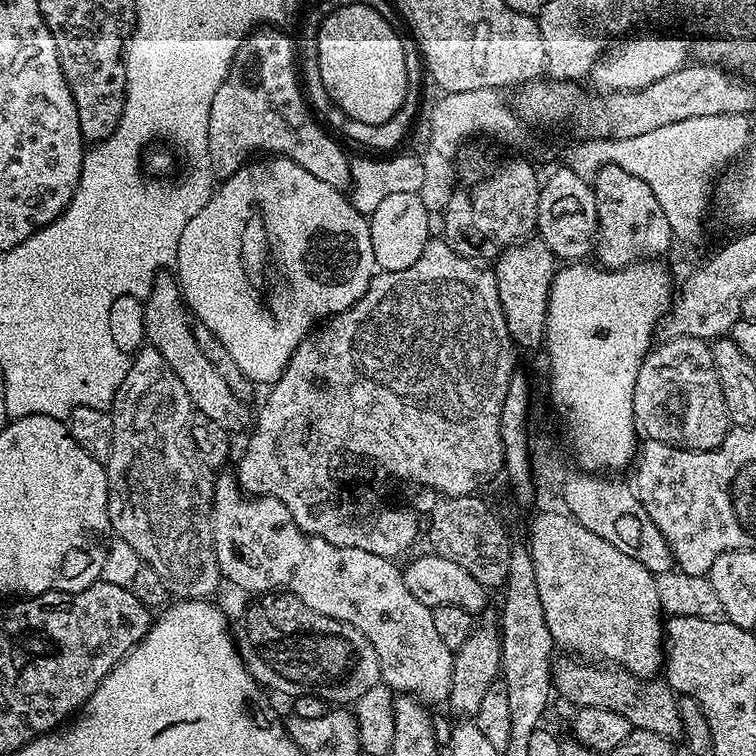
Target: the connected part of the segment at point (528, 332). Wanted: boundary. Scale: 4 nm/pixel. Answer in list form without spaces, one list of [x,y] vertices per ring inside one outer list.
[[[539,238],[521,240],[503,249],[494,262],[498,298],[506,314],[506,326],[513,341],[524,348],[536,348],[545,343],[548,322],[548,299],[558,271],[556,255]]]

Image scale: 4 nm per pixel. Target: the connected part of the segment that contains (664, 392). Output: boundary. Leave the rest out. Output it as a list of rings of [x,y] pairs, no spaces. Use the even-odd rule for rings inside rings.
[[[679,336],[673,340],[657,343],[649,351],[634,382],[632,405],[637,429],[647,439],[666,442],[675,448],[689,448],[695,452],[714,450],[730,431],[726,398],[722,398],[722,386],[718,382],[718,370],[714,370],[712,349],[698,338]]]

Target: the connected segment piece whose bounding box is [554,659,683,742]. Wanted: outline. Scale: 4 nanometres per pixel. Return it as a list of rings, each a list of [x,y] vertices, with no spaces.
[[[557,659],[554,664],[554,688],[576,708],[605,708],[622,714],[631,722],[633,729],[653,732],[667,740],[679,741],[683,737],[682,718],[677,697],[667,683],[660,678],[641,678],[630,674],[625,668],[597,666],[592,662]]]

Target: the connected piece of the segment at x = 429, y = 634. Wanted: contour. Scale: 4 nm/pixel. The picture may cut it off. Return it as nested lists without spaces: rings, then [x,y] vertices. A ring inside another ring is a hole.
[[[224,474],[215,477],[214,483],[216,489],[214,490],[214,498],[212,499],[212,541],[216,547],[216,561],[220,567],[221,577],[227,583],[229,580],[230,583],[237,584],[244,592],[256,592],[252,594],[267,594],[273,590],[289,592],[291,596],[296,596],[302,602],[306,602],[306,606],[310,606],[310,610],[318,610],[318,614],[326,614],[336,620],[341,620],[344,624],[354,626],[354,630],[361,632],[370,642],[370,646],[374,646],[374,654],[378,654],[378,662],[380,663],[380,679],[386,687],[392,689],[393,693],[396,694],[411,694],[428,706],[433,706],[432,704],[443,705],[450,694],[452,657],[454,652],[453,649],[446,646],[446,642],[442,642],[442,637],[438,635],[438,629],[434,627],[432,609],[422,606],[422,602],[418,602],[418,598],[414,598],[414,594],[410,594],[410,590],[406,590],[406,582],[404,581],[404,573],[401,565],[393,562],[389,557],[369,554],[367,550],[336,546],[328,541],[324,541],[321,537],[309,536],[295,525],[289,510],[287,510],[286,506],[278,498],[259,495],[255,498],[249,498],[242,491],[235,475],[222,475]]]

